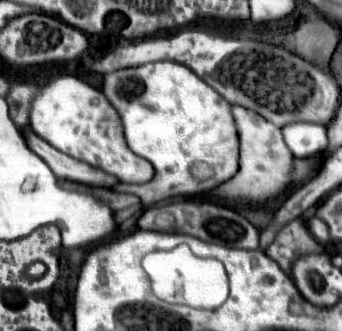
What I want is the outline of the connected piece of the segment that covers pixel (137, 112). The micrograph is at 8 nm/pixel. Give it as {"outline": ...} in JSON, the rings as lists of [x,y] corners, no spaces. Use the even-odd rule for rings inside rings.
{"outline":[[[168,60],[152,62],[138,68],[124,68],[124,70],[106,74],[102,90],[122,116],[124,136],[130,150],[146,158],[156,170],[156,176],[148,184],[118,183],[113,187],[117,192],[136,194],[142,202],[142,209],[119,226],[122,235],[136,227],[144,210],[150,208],[152,204],[166,198],[174,198],[174,196],[196,196],[196,194],[202,194],[204,190],[208,192],[220,186],[222,182],[230,180],[238,172],[238,132],[236,132],[234,116],[230,112],[230,104],[212,86],[208,86],[202,78],[198,78],[190,68],[176,62],[168,62]]]}

